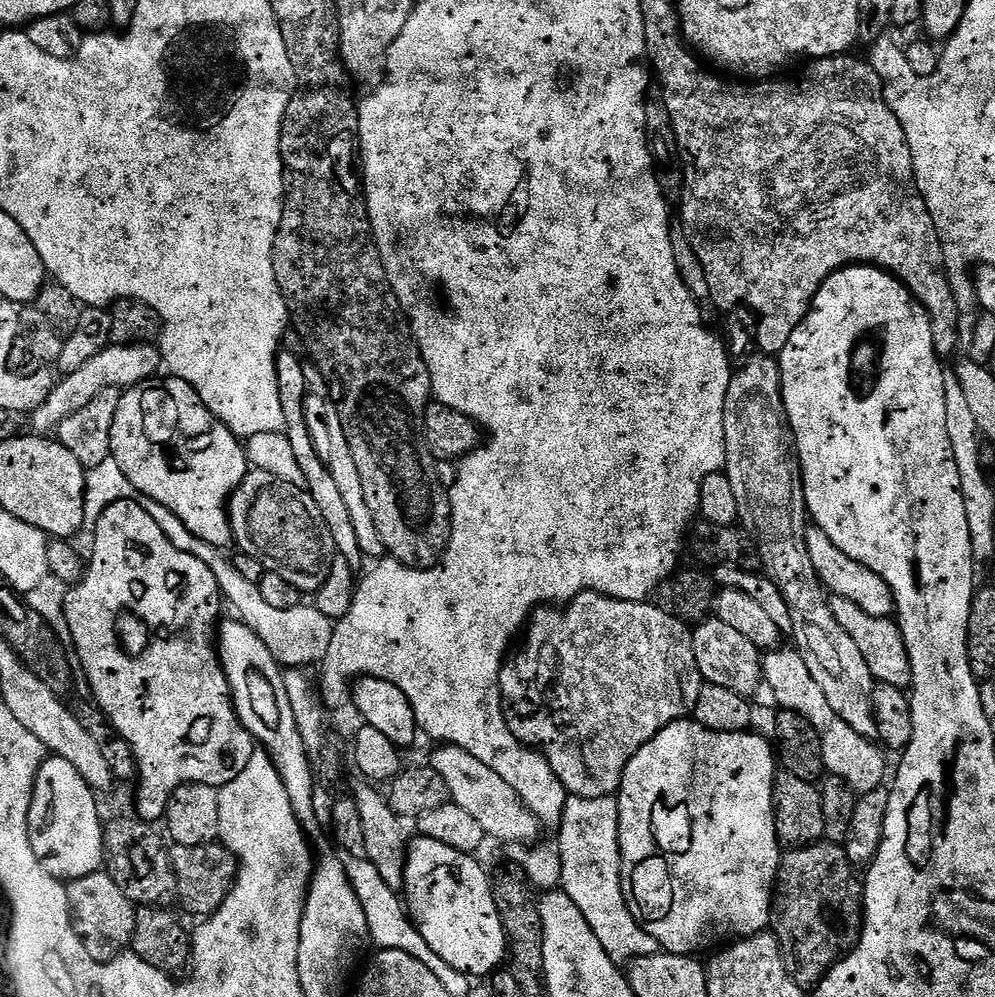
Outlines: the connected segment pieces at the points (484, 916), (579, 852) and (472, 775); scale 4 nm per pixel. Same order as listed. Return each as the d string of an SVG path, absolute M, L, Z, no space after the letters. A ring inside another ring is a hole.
M417 835L415 839L413 844L411 841L407 845L404 859L402 892L406 897L407 915L426 942L426 946L430 946L430 950L434 950L434 954L438 954L442 962L446 962L454 970L464 973L469 978L491 977L492 973L505 963L508 956L508 936L494 906L489 873L484 873L484 868L476 861L475 855L459 852L450 846L442 846L442 842L434 842L434 838Z
M569 795L560 828L558 851L562 862L560 888L582 910L594 938L602 942L602 950L618 966L627 965L640 956L650 956L661 951L661 946L650 934L642 930L626 906L620 882L620 827L618 826L619 799L582 798Z
M446 744L437 747L437 752L433 754L430 760L430 767L446 782L451 803L457 804L484 832L485 837L496 840L504 840L505 845L523 844L531 845L532 840L542 831L542 826L535 815L525 806L514 790L510 790L509 784L486 762L478 762L474 754L456 747L455 744Z

